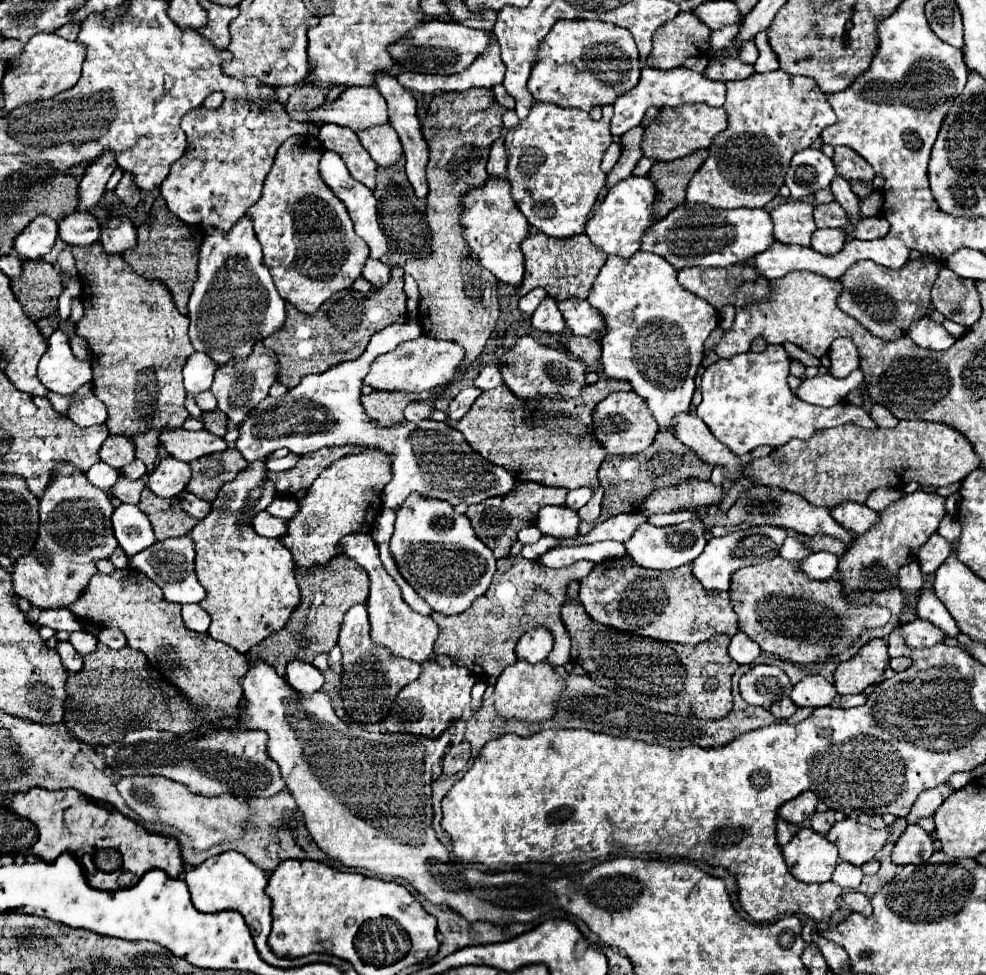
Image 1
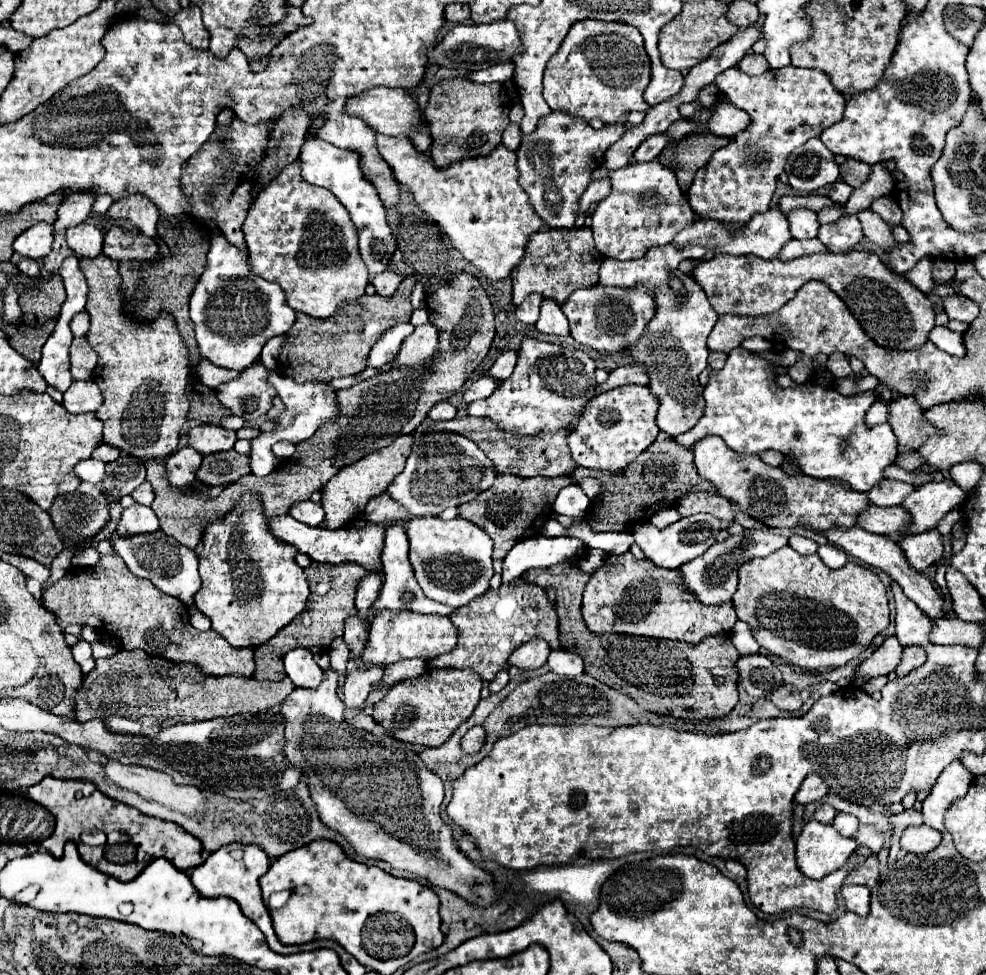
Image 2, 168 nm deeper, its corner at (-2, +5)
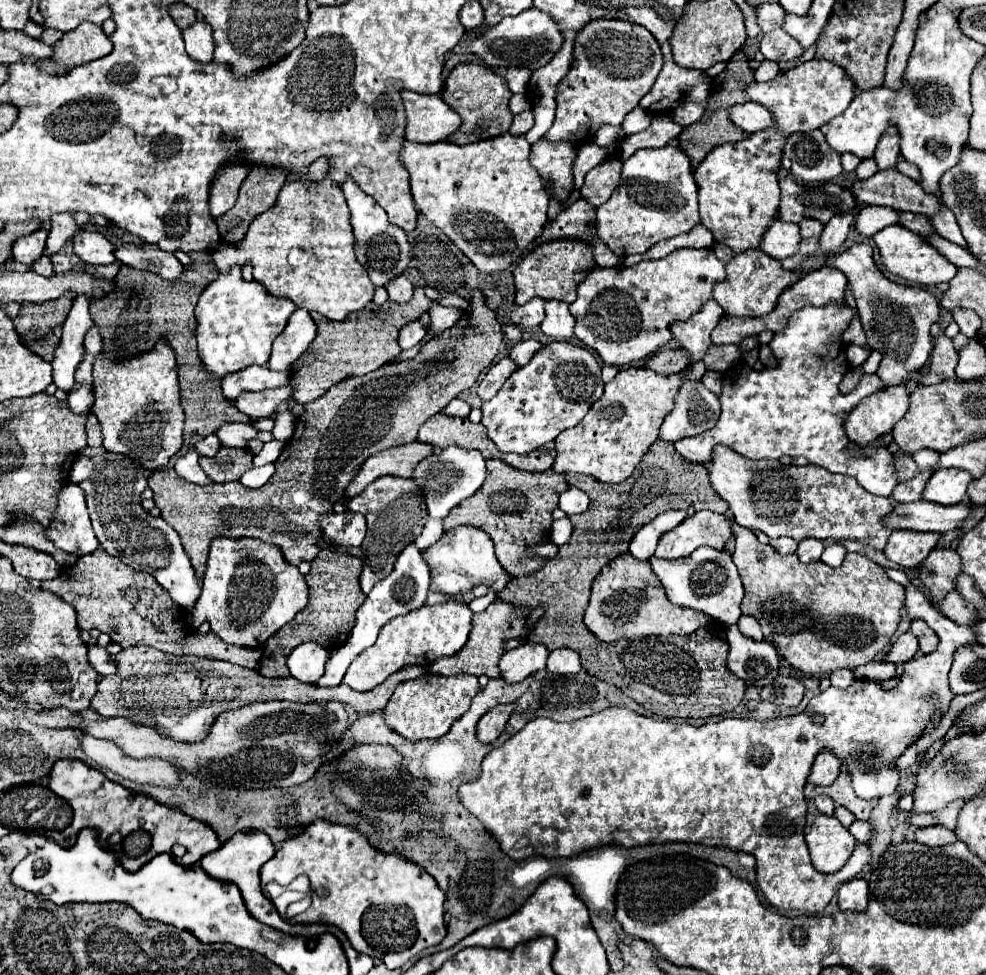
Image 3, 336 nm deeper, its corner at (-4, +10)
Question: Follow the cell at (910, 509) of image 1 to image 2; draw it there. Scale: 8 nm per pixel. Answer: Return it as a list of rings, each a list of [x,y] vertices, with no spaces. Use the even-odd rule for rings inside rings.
[[[950,478],[942,482],[926,482],[918,490],[914,490],[904,502],[902,508],[908,512],[908,532],[900,532],[888,536],[890,540],[898,540],[908,534],[922,534],[938,526],[938,522],[956,506],[966,500],[966,492],[952,484]]]

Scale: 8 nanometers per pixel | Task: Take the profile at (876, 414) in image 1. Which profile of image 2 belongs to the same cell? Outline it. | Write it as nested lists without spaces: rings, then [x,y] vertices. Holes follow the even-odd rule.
[[[898,398],[888,404],[888,424],[898,438],[900,452],[916,450],[936,430],[924,422],[922,408],[912,398]]]

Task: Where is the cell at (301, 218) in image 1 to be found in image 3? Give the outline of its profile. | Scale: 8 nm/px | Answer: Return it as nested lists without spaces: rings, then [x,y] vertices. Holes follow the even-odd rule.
[[[298,179],[288,181],[282,187],[274,207],[270,207],[270,211],[254,219],[246,237],[234,245],[224,245],[224,243],[218,245],[212,253],[212,259],[220,273],[228,273],[234,265],[244,267],[250,263],[254,269],[254,281],[262,283],[270,295],[290,299],[296,307],[318,311],[330,321],[344,321],[348,313],[364,309],[374,297],[374,285],[370,283],[366,269],[356,261],[354,255],[354,235],[344,193],[338,187],[334,187],[330,179],[325,179],[316,185],[302,183]]]

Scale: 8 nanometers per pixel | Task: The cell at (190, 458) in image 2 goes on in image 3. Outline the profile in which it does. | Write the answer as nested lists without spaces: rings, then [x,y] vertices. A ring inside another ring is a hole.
[[[208,435],[208,437],[204,437],[200,443],[196,443],[196,451],[198,451],[200,455],[206,455],[206,457],[216,455],[218,449],[220,449],[220,439],[218,439],[218,435]]]

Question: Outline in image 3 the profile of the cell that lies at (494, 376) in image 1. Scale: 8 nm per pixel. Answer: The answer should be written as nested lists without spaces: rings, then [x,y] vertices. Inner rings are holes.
[[[530,339],[530,341],[520,341],[520,343],[516,343],[516,345],[512,347],[510,357],[512,357],[516,363],[520,363],[520,367],[522,367],[522,365],[526,365],[542,347],[544,347],[544,345],[542,345],[540,341],[534,341],[534,339]]]

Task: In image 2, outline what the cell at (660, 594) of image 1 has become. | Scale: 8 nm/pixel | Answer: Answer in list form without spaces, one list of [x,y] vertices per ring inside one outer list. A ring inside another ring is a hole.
[[[624,552],[620,556],[606,556],[604,566],[596,570],[586,584],[582,614],[586,626],[598,634],[638,634],[648,638],[682,640],[688,644],[698,644],[706,636],[728,634],[738,620],[730,602],[718,606],[704,606],[684,586],[680,570],[658,568],[648,558],[634,558],[632,552]]]

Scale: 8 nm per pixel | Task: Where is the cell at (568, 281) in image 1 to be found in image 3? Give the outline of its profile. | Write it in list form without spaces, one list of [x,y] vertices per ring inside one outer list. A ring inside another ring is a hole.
[[[558,239],[550,243],[542,243],[536,249],[528,251],[522,261],[514,267],[514,283],[516,283],[516,305],[524,305],[534,297],[542,297],[546,301],[558,299],[564,303],[572,303],[576,299],[576,287],[586,279],[586,275],[596,267],[590,247],[578,243],[574,239]]]

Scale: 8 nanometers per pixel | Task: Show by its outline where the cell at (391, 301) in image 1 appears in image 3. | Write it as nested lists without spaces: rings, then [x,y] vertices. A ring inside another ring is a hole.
[[[416,287],[414,299],[410,299],[410,303],[386,301],[382,307],[368,305],[342,323],[330,323],[326,317],[312,313],[312,319],[318,325],[318,335],[308,351],[290,369],[290,377],[294,379],[294,399],[298,403],[314,401],[346,377],[366,375],[370,371],[376,371],[384,363],[394,361],[402,351],[398,345],[400,329],[410,321],[416,321],[424,311],[430,309],[432,303],[434,301],[426,295],[426,291],[422,287]]]

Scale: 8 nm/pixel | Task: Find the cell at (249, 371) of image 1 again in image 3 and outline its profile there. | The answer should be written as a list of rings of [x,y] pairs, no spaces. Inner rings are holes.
[[[284,385],[278,389],[266,389],[260,393],[246,393],[236,399],[236,407],[238,407],[238,411],[242,411],[254,419],[270,417],[278,409],[280,403],[292,399],[292,393],[294,393],[292,385]]]

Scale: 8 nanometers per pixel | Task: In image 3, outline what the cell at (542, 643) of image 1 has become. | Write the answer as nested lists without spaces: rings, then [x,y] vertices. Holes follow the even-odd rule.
[[[522,643],[520,647],[510,649],[502,655],[498,663],[500,677],[506,683],[520,683],[532,673],[546,669],[546,659],[548,659],[546,647],[534,643]]]

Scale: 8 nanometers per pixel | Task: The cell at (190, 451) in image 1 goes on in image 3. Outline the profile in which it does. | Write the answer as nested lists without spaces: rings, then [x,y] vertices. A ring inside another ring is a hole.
[[[226,423],[216,433],[226,447],[246,447],[248,441],[258,435],[258,429],[250,423]]]

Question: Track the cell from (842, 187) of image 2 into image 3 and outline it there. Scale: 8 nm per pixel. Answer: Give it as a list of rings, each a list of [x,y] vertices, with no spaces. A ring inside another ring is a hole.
[[[888,167],[870,179],[854,183],[852,193],[866,205],[886,205],[896,211],[912,211],[926,217],[940,213],[938,199],[926,193],[916,181],[902,175],[896,167]]]

